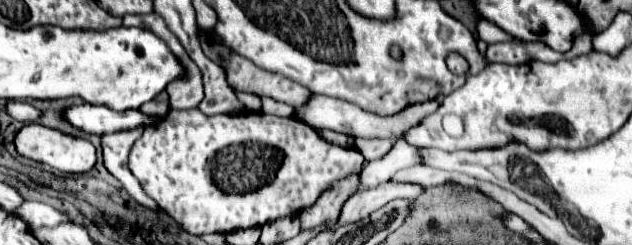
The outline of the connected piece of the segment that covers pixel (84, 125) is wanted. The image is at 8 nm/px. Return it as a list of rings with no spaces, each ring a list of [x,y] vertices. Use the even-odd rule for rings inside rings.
[[[94,104],[70,106],[62,112],[62,120],[82,132],[98,134],[98,136],[136,128],[136,126],[146,126],[148,122],[158,122],[158,118],[144,116],[138,110],[124,110],[116,114],[116,110],[108,110],[106,106],[94,106]]]

